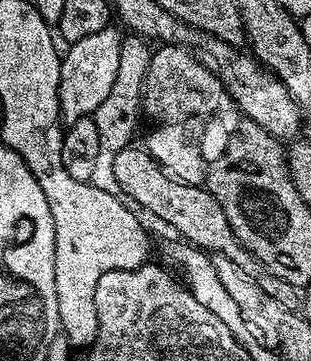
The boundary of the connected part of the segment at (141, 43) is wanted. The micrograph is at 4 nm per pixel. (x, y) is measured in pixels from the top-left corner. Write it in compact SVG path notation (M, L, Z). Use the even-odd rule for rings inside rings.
M126 36L121 39L120 64L117 65L116 80L113 81L112 88L109 89L104 102L96 108L92 115L96 128L100 132L100 153L96 155L96 165L92 167L90 181L96 188L104 188L104 192L116 196L120 200L120 204L124 204L124 208L133 211L139 209L136 200L132 200L132 196L124 194L120 184L116 184L116 172L112 172L112 164L116 161L116 152L120 152L135 141L134 129L138 126L138 114L140 118L143 113L142 89L146 87L146 73L151 53L151 43L145 38Z

